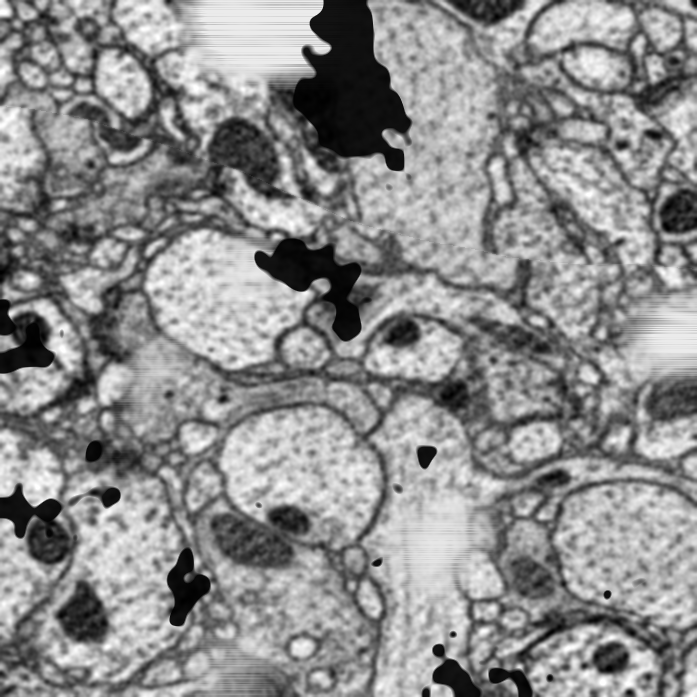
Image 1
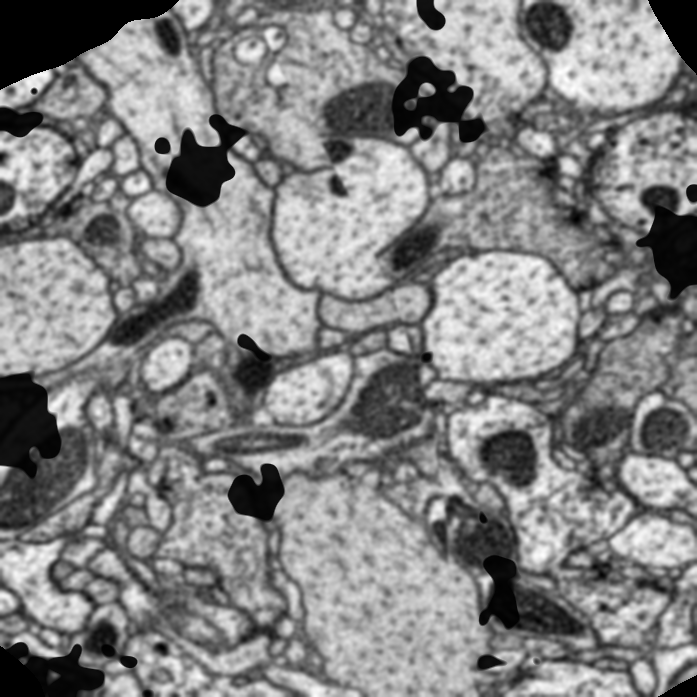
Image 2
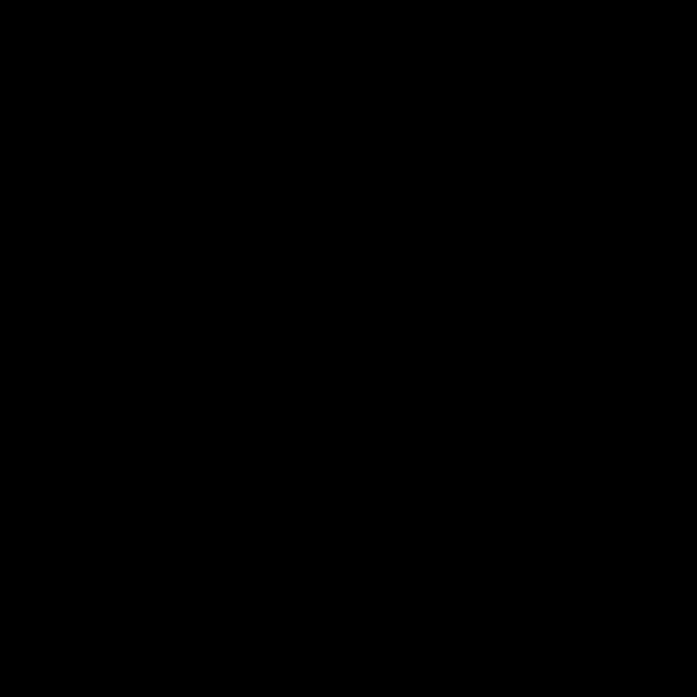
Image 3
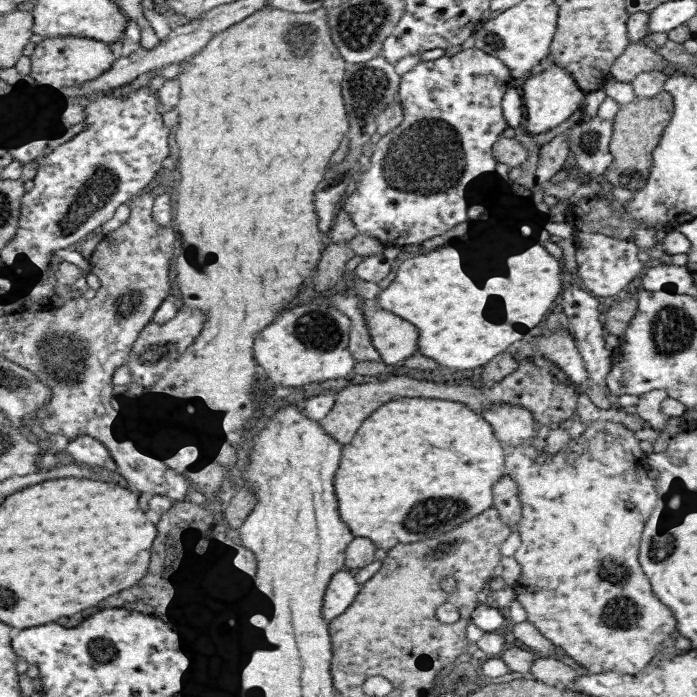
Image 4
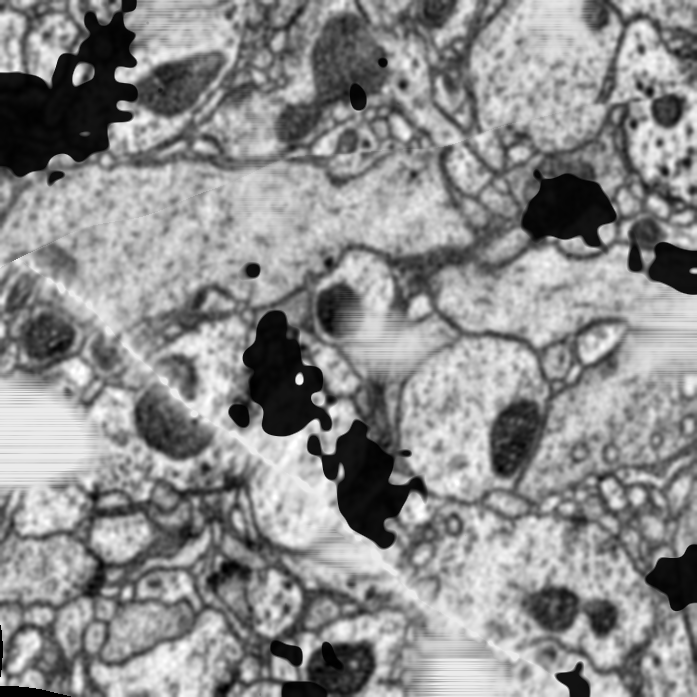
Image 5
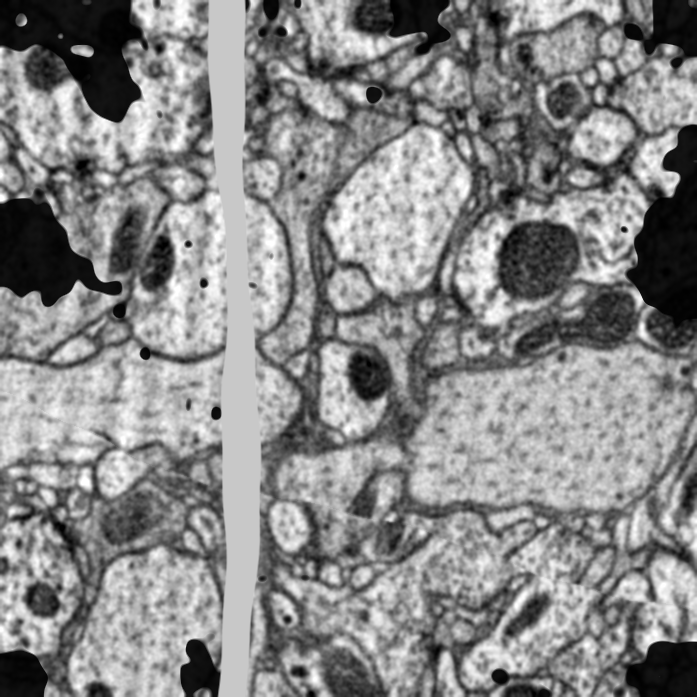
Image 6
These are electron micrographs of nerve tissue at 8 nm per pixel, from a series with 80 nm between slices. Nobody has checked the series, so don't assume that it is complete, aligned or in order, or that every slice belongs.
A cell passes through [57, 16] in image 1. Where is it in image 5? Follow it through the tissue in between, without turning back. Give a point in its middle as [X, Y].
[56, 569]

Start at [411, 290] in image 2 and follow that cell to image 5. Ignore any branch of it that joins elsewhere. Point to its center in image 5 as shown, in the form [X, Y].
[337, 374]

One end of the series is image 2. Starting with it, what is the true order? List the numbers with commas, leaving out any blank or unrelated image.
2, 1, 6, 4, 5

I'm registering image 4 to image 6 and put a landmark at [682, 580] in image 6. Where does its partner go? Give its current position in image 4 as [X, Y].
[109, 13]

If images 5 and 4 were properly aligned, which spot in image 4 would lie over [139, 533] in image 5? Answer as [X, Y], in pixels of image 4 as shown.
[542, 126]

